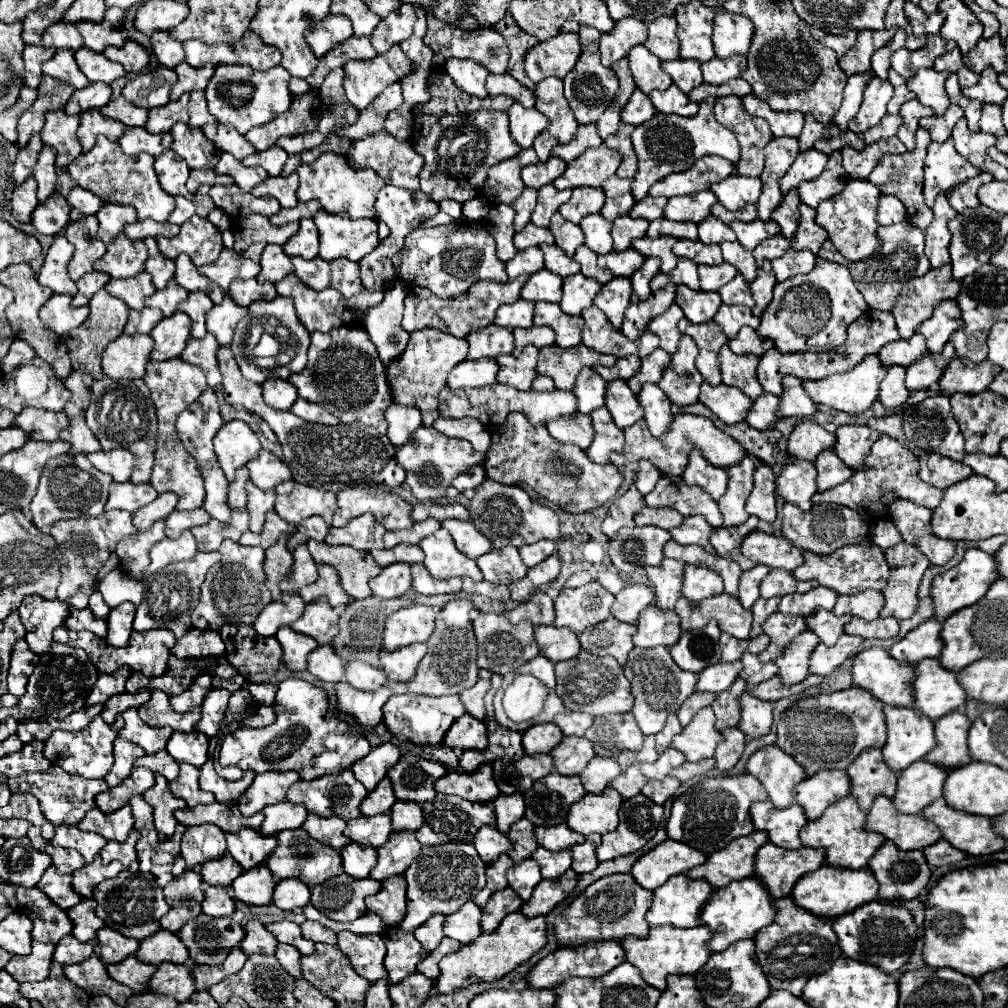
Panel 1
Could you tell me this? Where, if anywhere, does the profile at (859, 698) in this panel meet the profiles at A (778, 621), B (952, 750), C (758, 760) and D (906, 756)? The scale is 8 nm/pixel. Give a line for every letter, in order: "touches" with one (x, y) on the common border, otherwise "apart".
A: apart
B: apart
C: touches (792, 757)
D: touches (884, 726)

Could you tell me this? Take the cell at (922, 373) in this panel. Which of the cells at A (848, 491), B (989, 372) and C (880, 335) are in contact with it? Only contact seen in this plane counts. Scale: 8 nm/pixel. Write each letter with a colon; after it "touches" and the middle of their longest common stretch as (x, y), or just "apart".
A: apart
B: touches (945, 368)
C: apart

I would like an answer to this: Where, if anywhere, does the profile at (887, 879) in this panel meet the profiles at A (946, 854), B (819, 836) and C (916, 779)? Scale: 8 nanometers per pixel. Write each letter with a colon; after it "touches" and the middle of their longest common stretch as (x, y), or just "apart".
A: touches (925, 859)
B: touches (873, 852)
C: apart

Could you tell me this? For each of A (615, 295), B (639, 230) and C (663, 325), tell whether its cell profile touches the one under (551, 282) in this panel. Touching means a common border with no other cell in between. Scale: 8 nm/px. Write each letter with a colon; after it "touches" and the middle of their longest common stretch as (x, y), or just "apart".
A: apart
B: apart
C: apart

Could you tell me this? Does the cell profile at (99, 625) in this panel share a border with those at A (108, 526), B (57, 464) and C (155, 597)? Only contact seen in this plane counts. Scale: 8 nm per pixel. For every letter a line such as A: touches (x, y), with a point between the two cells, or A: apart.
A: touches (79, 608)
B: apart
C: apart

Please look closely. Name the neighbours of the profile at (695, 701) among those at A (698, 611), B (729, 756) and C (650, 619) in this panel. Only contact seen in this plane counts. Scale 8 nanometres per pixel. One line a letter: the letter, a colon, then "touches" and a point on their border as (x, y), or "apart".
A: apart
B: apart
C: apart

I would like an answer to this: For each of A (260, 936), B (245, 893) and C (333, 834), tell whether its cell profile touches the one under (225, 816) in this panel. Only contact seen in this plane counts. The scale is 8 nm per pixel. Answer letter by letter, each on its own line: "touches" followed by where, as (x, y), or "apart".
A: apart
B: apart
C: apart

